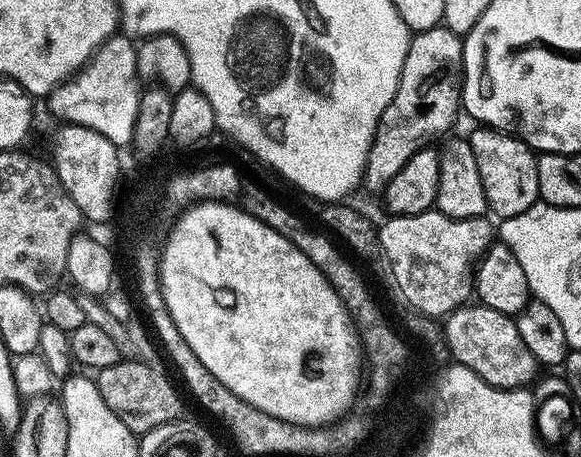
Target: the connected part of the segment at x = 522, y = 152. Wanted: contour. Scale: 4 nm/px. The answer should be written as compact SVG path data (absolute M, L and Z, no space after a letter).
M487 127L474 128L468 134L468 140L476 155L476 167L480 167L480 179L484 183L489 212L503 219L528 211L539 200L538 157L535 151L521 138L510 136L509 133Z

